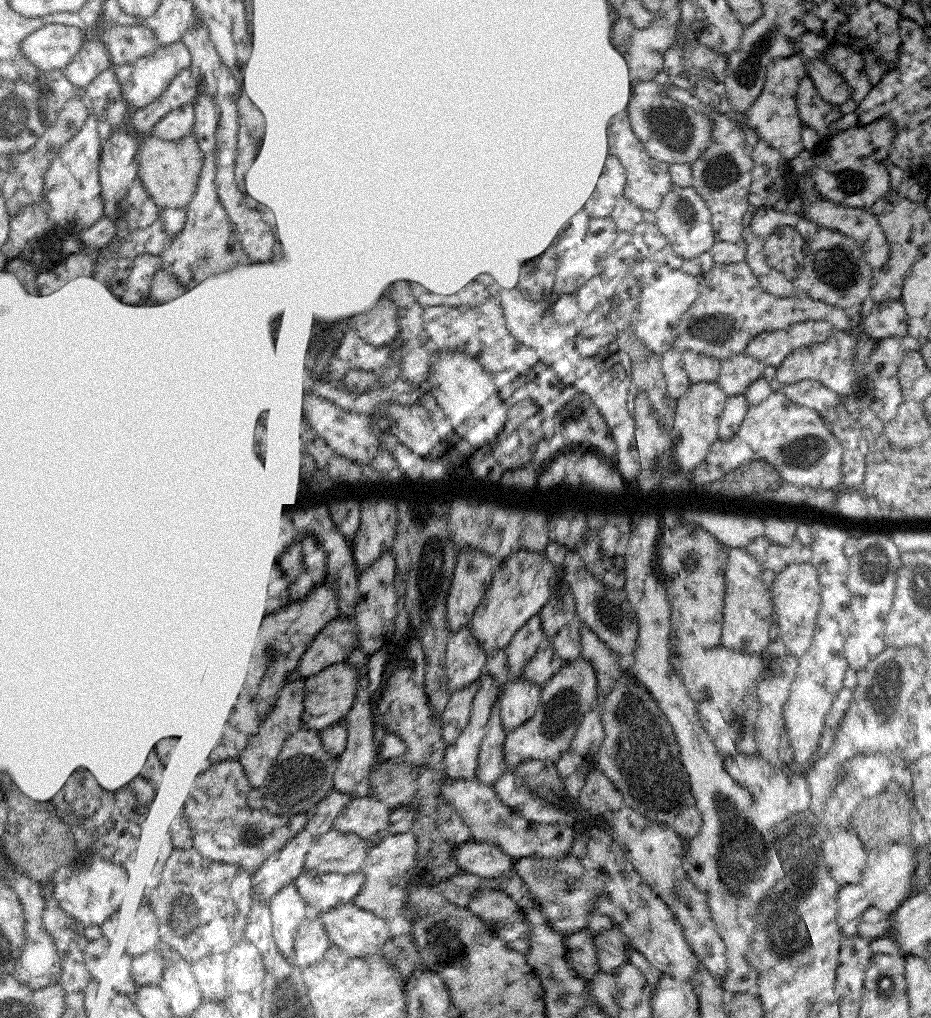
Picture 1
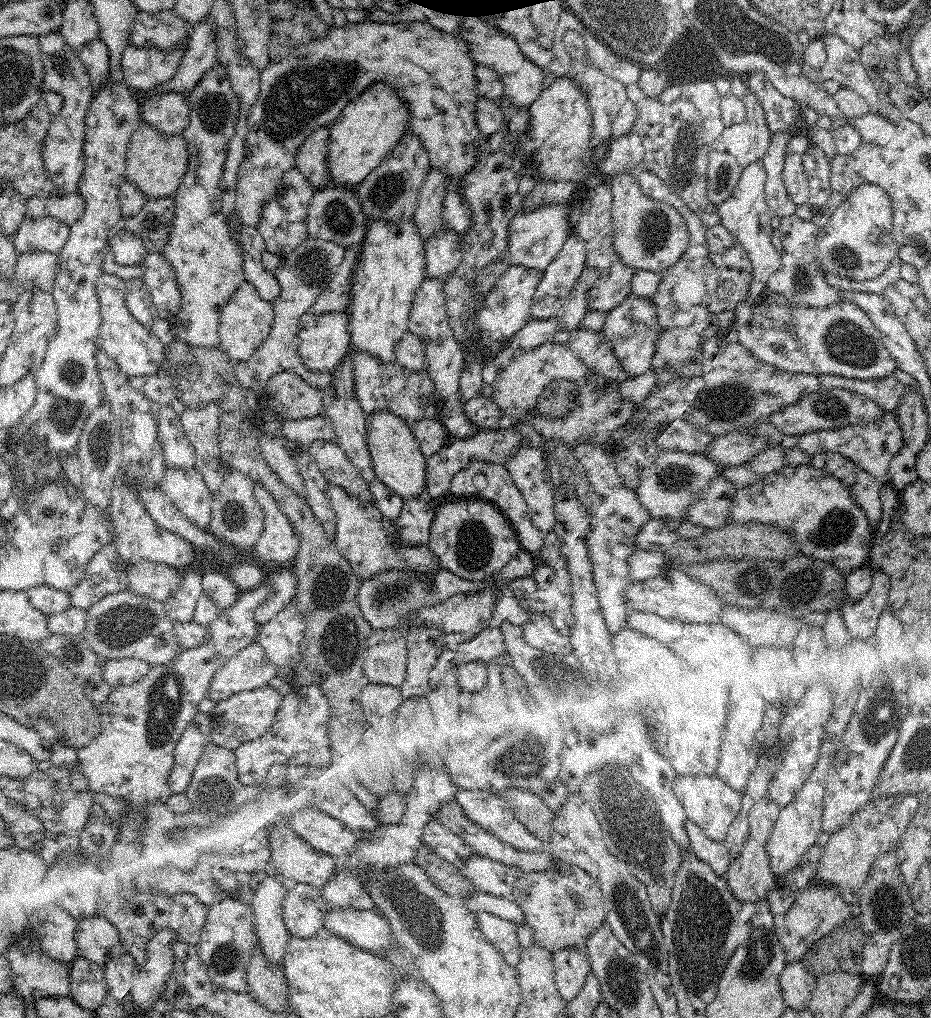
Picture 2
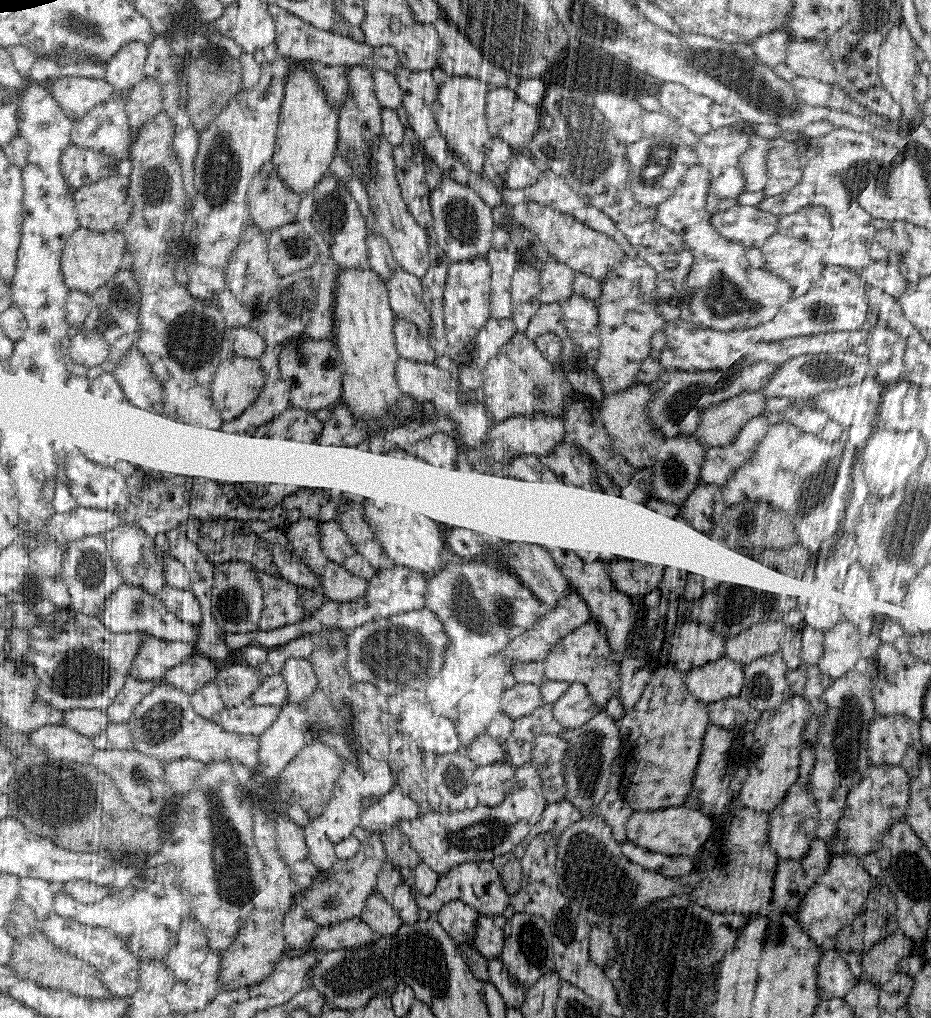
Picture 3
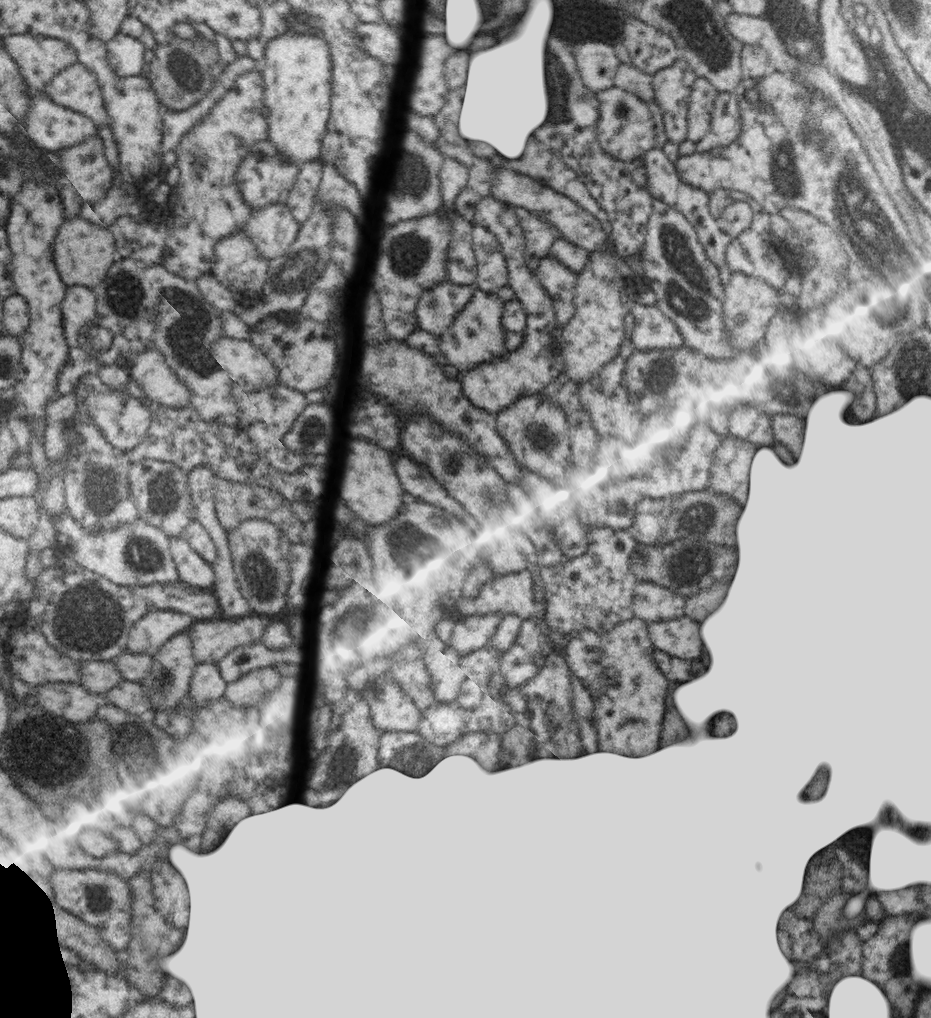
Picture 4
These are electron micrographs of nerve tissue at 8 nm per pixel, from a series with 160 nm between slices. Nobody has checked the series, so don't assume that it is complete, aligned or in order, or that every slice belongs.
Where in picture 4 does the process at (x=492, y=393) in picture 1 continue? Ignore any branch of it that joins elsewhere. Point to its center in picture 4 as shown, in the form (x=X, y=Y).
(x=361, y=473)

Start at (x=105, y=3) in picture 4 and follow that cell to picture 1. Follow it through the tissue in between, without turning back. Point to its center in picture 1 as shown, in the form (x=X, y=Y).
(x=174, y=15)

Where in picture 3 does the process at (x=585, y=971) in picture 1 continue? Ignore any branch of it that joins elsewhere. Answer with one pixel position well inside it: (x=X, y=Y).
(x=539, y=1014)

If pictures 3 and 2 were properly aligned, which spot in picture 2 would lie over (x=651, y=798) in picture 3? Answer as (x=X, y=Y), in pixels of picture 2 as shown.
(x=680, y=757)

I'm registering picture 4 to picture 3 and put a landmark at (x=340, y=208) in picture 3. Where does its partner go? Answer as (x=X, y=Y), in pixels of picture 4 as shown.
(x=339, y=198)

